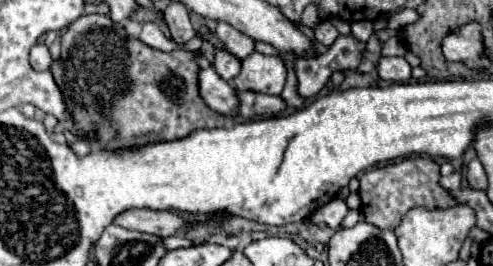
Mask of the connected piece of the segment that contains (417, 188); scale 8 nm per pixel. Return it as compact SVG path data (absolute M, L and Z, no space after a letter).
M411 156L405 160L399 160L395 164L387 164L385 168L375 168L365 172L359 182L359 196L361 196L361 210L365 214L365 220L377 228L395 230L399 220L415 206L419 208L449 208L455 206L455 198L449 190L441 188L439 184L439 166L425 158L425 156Z

